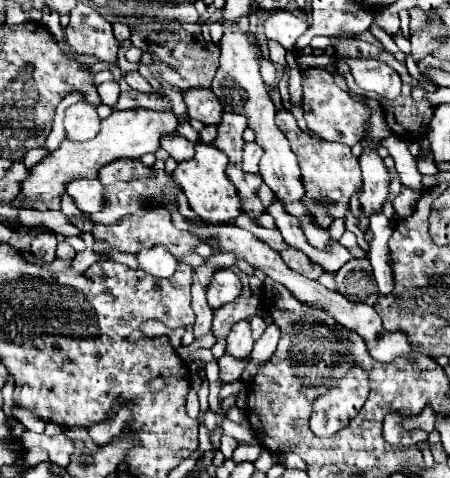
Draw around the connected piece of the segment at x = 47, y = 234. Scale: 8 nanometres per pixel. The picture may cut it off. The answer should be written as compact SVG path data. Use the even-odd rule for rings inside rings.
M37 231L33 235L31 253L37 259L51 263L55 259L55 247L57 247L57 239L55 239L55 233L53 231Z

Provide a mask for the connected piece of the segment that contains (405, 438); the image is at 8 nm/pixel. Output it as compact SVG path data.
M389 413L384 417L383 437L385 441L393 445L409 446L428 438L428 434L422 430L405 431L401 426L403 419L404 416L398 413Z

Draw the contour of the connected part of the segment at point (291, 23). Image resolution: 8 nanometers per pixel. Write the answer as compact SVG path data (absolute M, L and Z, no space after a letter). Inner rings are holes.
M273 9L269 11L263 29L267 39L275 39L285 49L295 51L295 43L301 37L301 33L305 33L307 23L287 9Z

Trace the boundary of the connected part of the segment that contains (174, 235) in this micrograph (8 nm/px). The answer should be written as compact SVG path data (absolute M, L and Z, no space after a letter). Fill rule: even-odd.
M145 209L145 211L139 211L131 217L123 217L115 225L93 225L93 237L97 239L95 249L99 249L99 255L105 253L107 249L113 249L113 247L119 249L119 251L135 255L135 249L139 249L139 245L151 247L151 245L161 243L161 245L167 245L167 249L171 251L171 255L177 261L181 261L187 253L193 253L195 247L201 243L199 237L175 229L173 223L171 223L171 215L163 209Z

